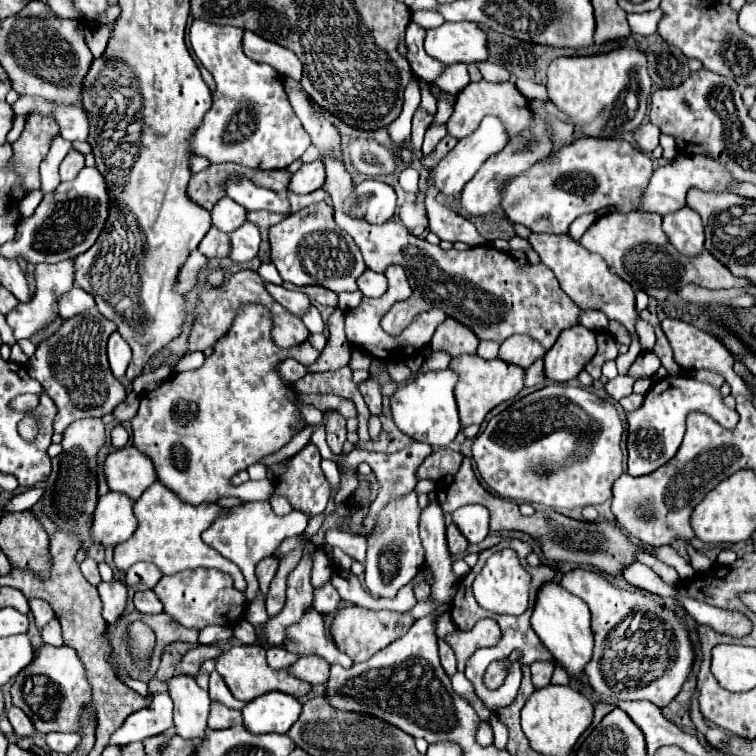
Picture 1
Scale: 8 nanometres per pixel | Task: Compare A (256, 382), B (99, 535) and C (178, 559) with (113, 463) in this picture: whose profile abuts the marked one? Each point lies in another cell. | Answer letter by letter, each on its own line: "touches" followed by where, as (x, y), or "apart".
A: touches (150, 458)
B: touches (123, 494)
C: touches (145, 490)

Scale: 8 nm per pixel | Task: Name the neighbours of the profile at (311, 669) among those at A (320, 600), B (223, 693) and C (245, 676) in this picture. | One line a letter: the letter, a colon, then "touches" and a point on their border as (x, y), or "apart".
A: apart
B: apart
C: touches (299, 678)

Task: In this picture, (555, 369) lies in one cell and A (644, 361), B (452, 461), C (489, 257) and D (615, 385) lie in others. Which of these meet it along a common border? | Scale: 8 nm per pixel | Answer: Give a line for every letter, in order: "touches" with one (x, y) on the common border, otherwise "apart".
A: apart
B: apart
C: touches (560, 334)
D: apart

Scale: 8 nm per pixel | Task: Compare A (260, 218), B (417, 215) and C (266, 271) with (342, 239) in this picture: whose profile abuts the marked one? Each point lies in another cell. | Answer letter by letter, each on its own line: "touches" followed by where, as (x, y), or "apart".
A: touches (272, 225)
B: apart
C: touches (277, 271)

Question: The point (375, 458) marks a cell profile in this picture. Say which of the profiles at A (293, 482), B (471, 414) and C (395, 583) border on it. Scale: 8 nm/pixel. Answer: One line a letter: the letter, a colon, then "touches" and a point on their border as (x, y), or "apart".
A: touches (317, 449)
B: apart
C: touches (385, 507)

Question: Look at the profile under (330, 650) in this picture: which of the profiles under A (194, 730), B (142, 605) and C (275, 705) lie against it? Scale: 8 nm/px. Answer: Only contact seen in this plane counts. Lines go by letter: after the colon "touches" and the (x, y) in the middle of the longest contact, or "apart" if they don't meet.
A: apart
B: apart
C: apart

